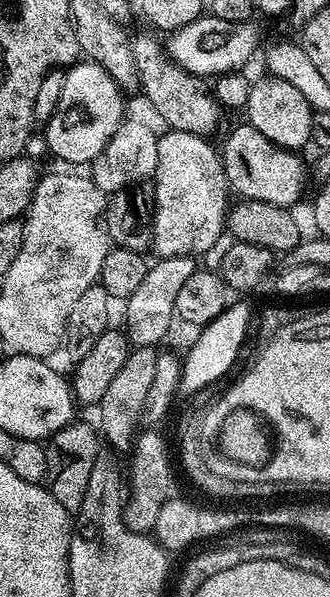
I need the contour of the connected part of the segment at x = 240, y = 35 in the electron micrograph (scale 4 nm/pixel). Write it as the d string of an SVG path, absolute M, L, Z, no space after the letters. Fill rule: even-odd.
M203 16L171 35L172 44L170 43L168 52L177 64L199 78L233 73L243 69L242 66L256 50L258 30L255 26L253 23L234 24Z

